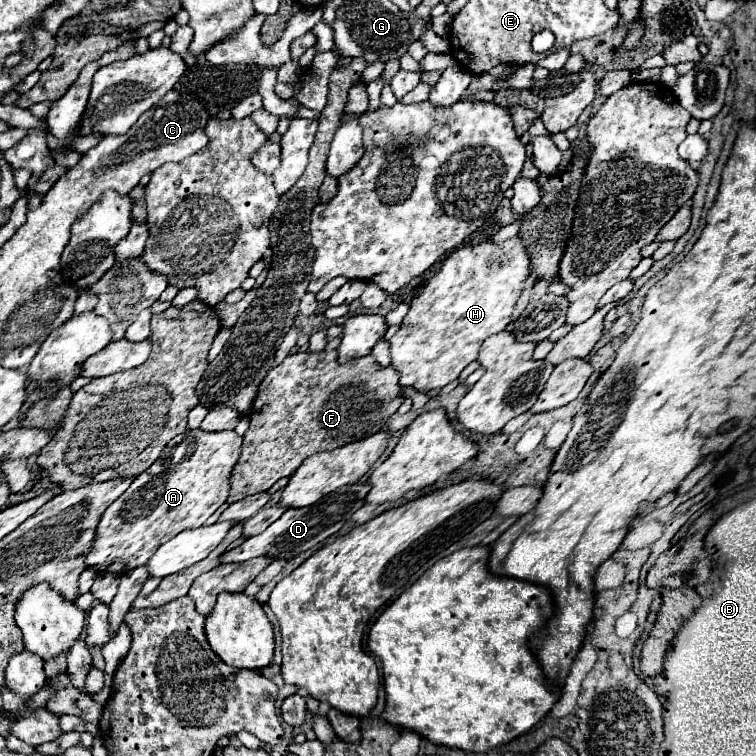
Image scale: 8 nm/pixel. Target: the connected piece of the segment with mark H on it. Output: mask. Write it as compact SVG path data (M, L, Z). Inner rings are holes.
M517 235L503 243L493 243L491 239L487 239L477 245L465 245L455 249L425 285L421 295L411 301L411 307L399 331L389 339L393 357L391 365L401 373L399 385L429 393L455 381L461 371L477 359L483 341L489 335L505 331L507 325L513 321L513 307L521 297L521 291L525 289L525 281L529 277L529 263L529 253Z

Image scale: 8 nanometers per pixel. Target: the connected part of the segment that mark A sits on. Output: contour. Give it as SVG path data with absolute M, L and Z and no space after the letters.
M189 429L183 435L177 435L167 443L161 457L145 471L141 477L137 477L131 487L107 507L103 513L95 541L85 557L87 567L93 567L97 571L109 571L123 575L135 567L147 565L151 555L169 539L179 535L185 529L201 527L229 497L229 475L233 465L239 459L243 437L235 431L223 431L223 433L207 433L203 429Z

